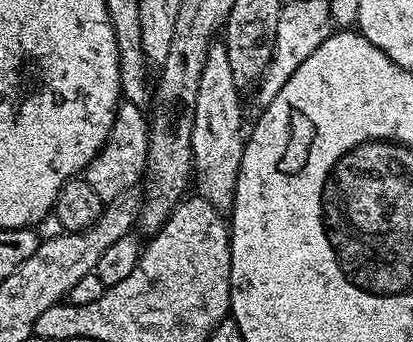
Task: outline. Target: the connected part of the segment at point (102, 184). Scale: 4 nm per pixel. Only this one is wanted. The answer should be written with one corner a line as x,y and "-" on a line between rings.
124,100
116,107
116,117
110,126
110,134
108,142
100,147
99,154
90,161
87,168
82,173
82,178
94,189
94,194
98,194
98,198
105,202
117,200
120,196
131,193
132,188
140,180
140,175
145,175
148,168
148,125
149,117
146,115
145,109
139,104
135,104
133,100

